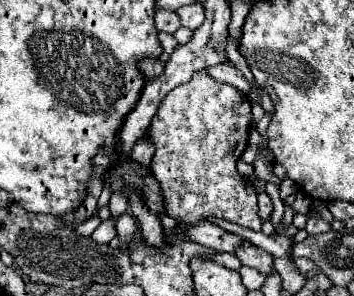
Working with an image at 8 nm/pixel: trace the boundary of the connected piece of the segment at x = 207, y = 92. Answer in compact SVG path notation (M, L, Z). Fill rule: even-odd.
M197 72L187 84L177 86L163 98L145 136L149 136L155 146L151 172L161 186L163 202L167 202L167 214L179 218L179 226L187 228L205 216L219 216L251 230L261 230L261 218L257 216L257 188L253 182L247 182L247 178L241 176L235 168L237 160L247 148L251 118L249 98L243 98L237 88L225 82L217 82L205 72Z

